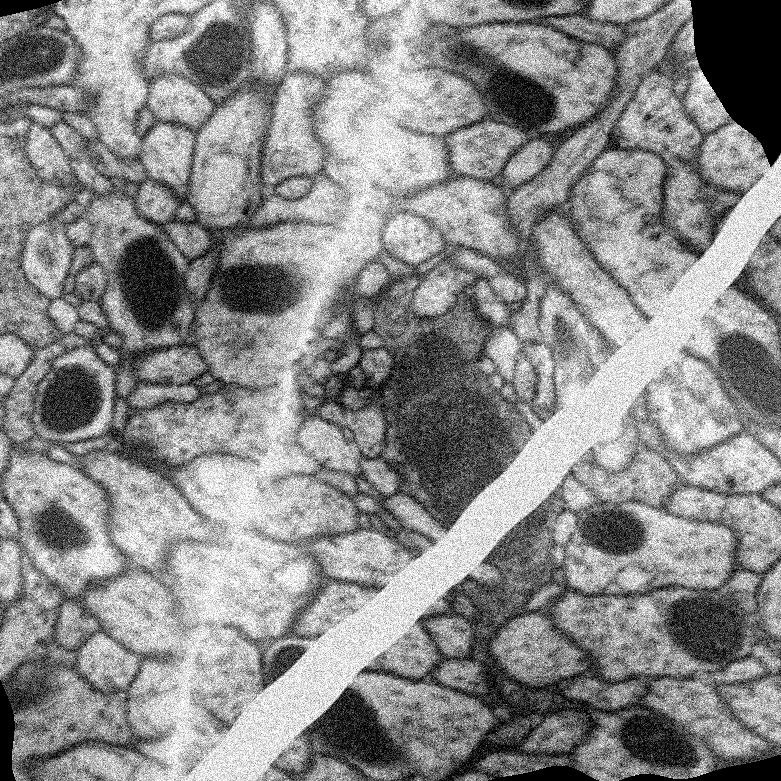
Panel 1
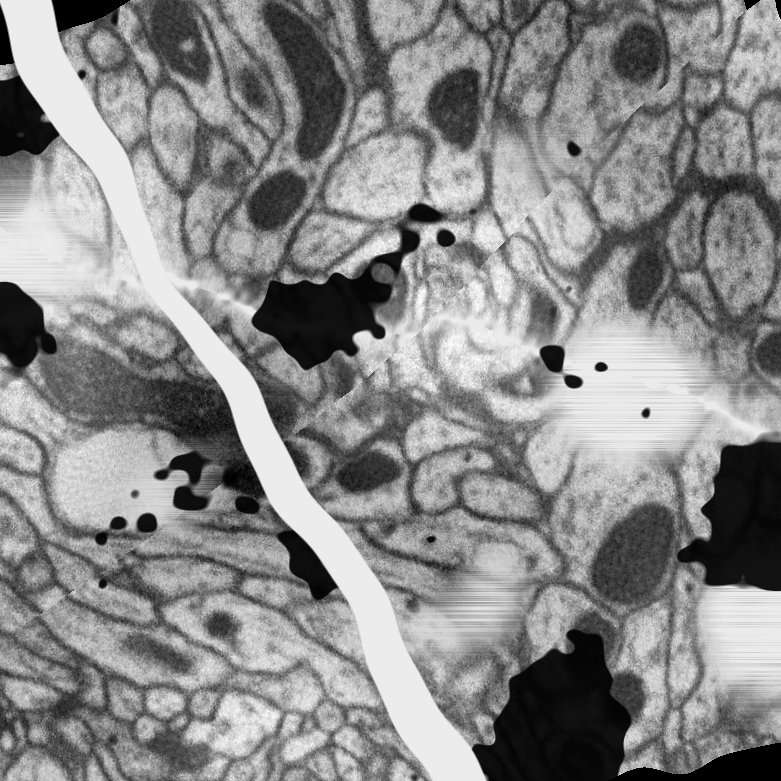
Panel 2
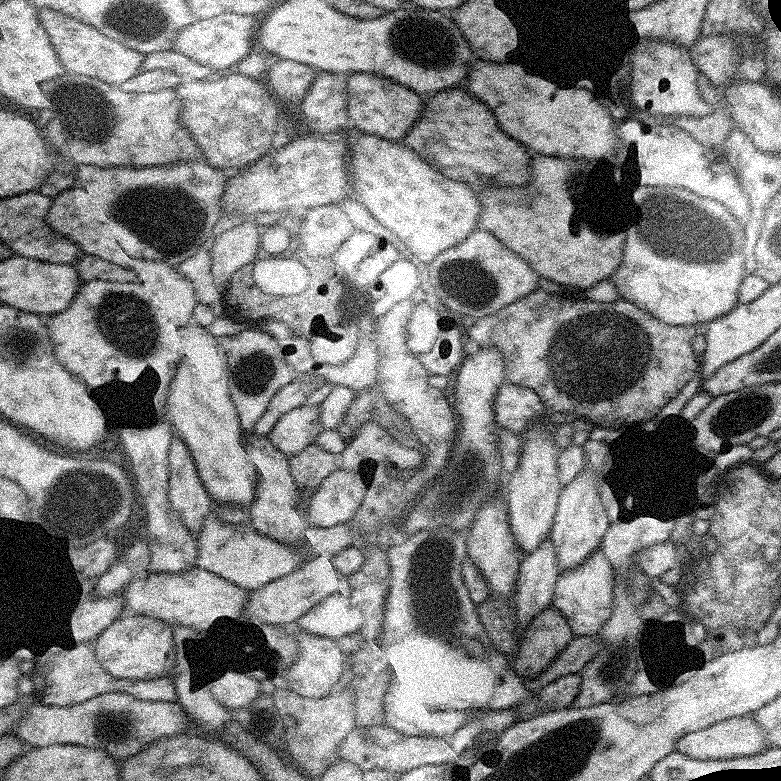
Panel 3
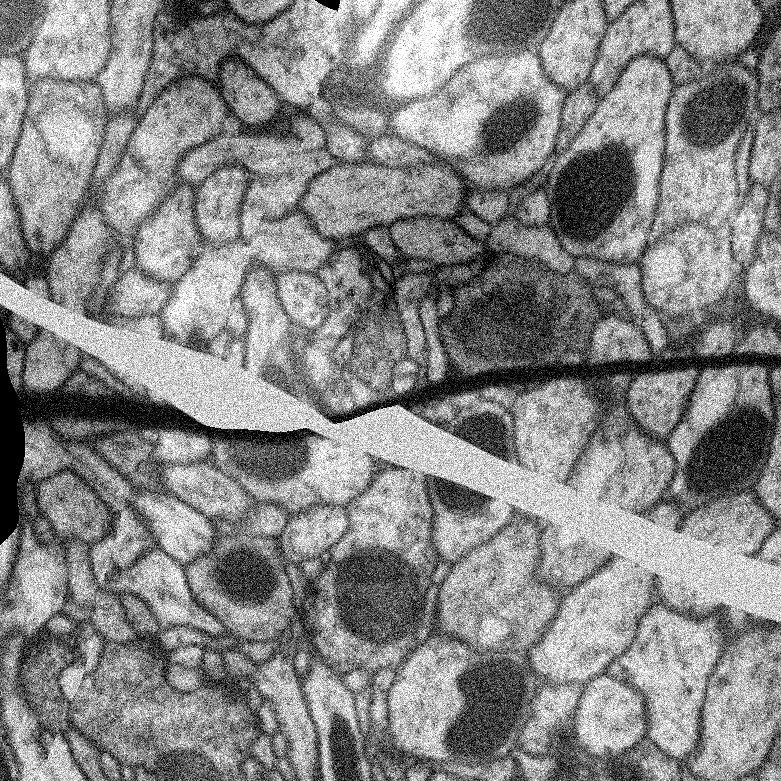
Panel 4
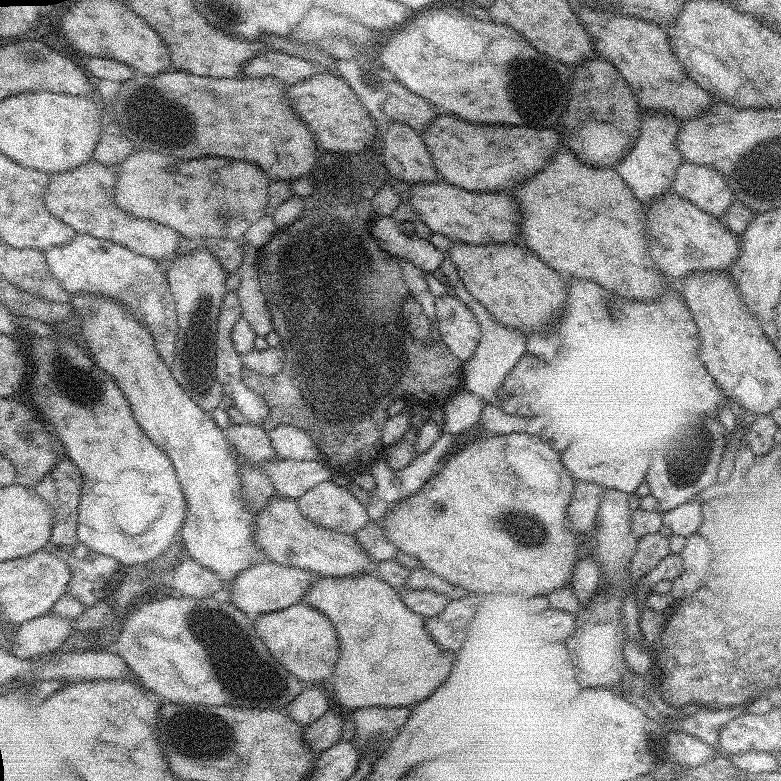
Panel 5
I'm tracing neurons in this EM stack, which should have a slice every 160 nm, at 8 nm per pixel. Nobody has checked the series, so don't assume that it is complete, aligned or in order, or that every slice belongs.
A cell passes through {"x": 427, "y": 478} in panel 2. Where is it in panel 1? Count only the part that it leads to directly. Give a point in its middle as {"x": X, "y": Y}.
{"x": 181, "y": 365}

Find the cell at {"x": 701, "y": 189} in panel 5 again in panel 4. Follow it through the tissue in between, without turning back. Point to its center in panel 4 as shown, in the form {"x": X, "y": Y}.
{"x": 611, "y": 716}

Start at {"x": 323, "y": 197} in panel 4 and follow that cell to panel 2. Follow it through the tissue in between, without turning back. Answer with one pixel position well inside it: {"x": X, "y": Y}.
{"x": 382, "y": 178}

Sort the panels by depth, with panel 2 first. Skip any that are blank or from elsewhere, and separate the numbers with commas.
2, 3, 4, 1, 5

